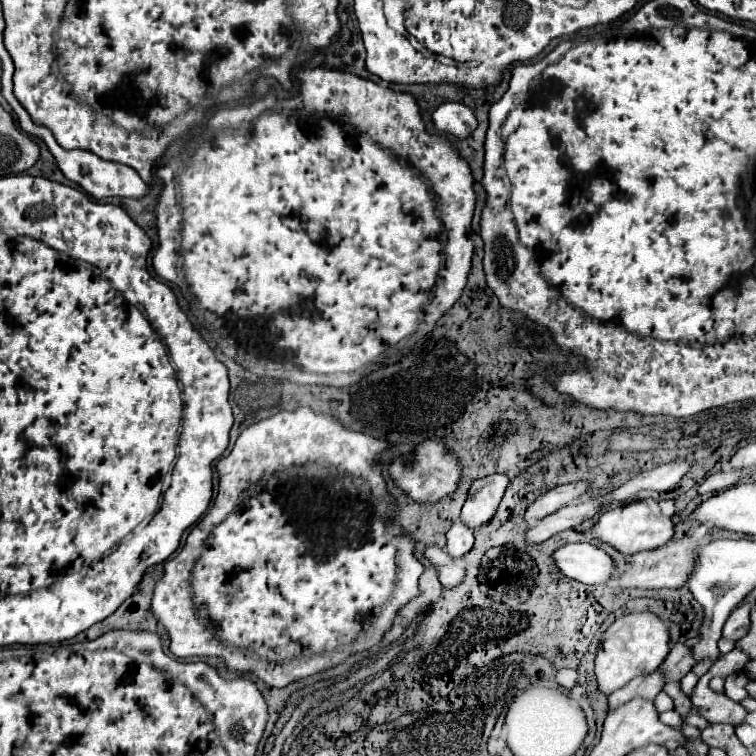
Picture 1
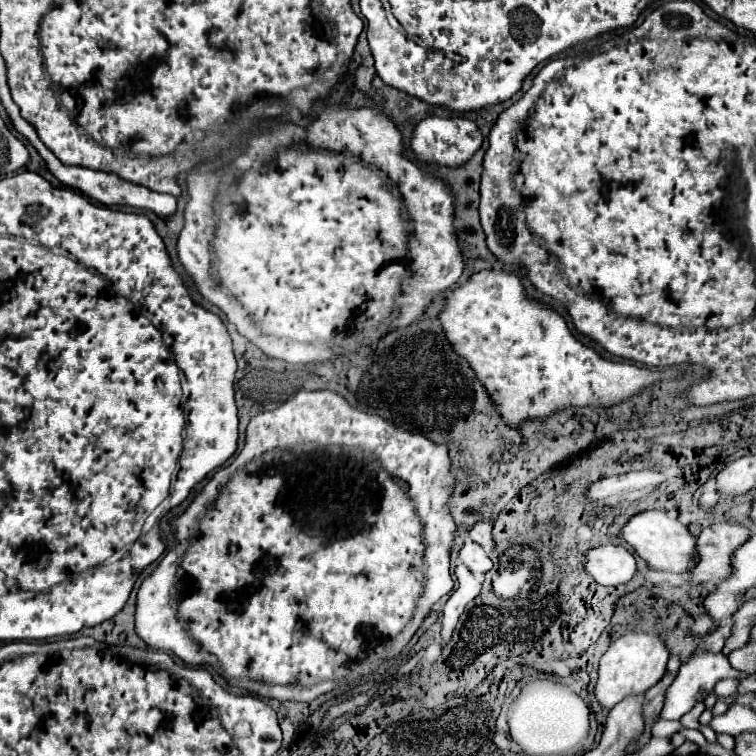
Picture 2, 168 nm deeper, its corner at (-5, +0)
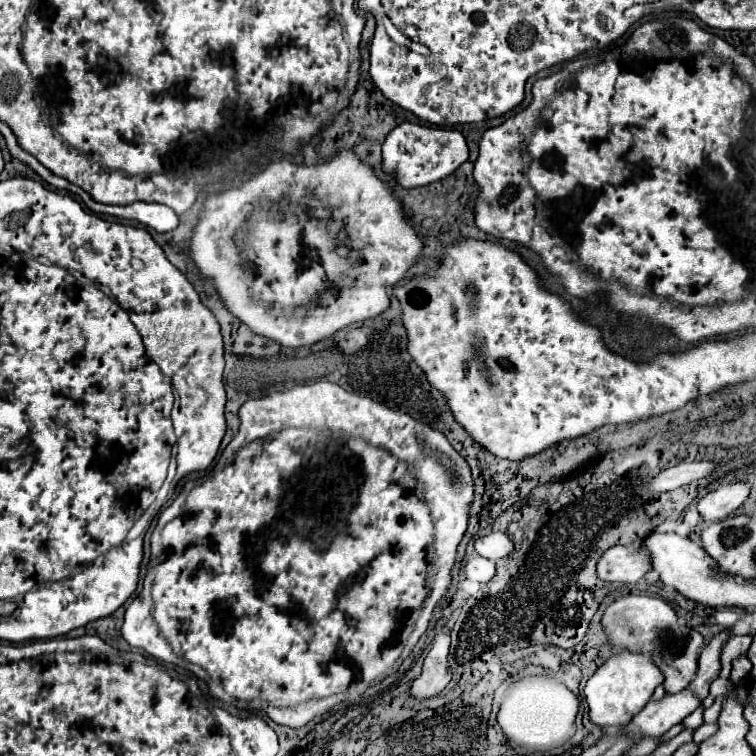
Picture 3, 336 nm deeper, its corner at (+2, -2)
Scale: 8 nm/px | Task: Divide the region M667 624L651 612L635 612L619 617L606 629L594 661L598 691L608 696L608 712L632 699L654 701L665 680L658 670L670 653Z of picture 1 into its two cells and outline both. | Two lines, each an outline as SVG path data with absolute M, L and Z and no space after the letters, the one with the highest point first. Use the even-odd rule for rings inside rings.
M635 612L619 617L606 629L594 661L598 691L605 696L627 685L634 677L654 673L670 653L667 624L651 612Z
M655 670L654 673L648 675L634 677L627 685L608 695L608 712L635 698L654 701L656 695L663 690L664 684L665 680L660 670Z

